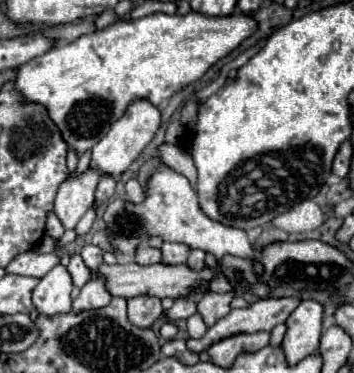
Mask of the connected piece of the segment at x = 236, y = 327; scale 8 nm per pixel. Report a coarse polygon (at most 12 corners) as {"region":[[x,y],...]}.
{"region":[[258,299],[232,309],[200,339],[186,339],[202,353],[220,339],[270,331],[296,309],[298,299]]}

